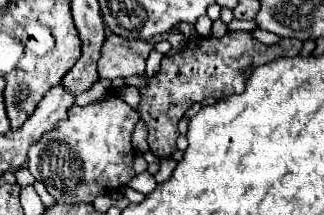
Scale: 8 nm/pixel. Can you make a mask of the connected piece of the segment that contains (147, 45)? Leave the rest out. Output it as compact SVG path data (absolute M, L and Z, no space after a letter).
M107 34L103 42L103 52L97 64L99 78L125 78L125 76L141 76L145 74L145 60L153 50L155 40L125 40L115 34Z

